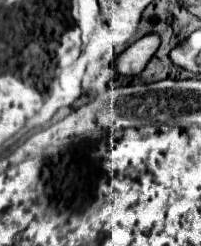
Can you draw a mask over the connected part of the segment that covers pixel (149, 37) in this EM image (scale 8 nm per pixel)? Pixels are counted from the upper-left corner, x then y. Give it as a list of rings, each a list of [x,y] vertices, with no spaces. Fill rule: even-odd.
[[[146,34],[140,40],[136,40],[132,46],[128,46],[116,60],[116,70],[118,74],[124,76],[136,76],[144,70],[148,60],[154,56],[154,52],[160,46],[160,36],[158,34]]]

